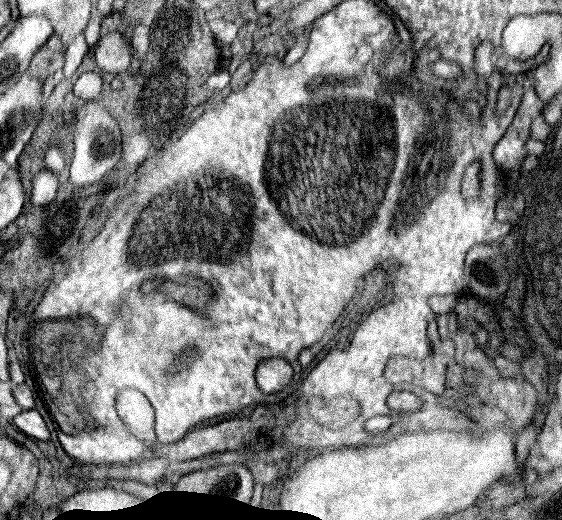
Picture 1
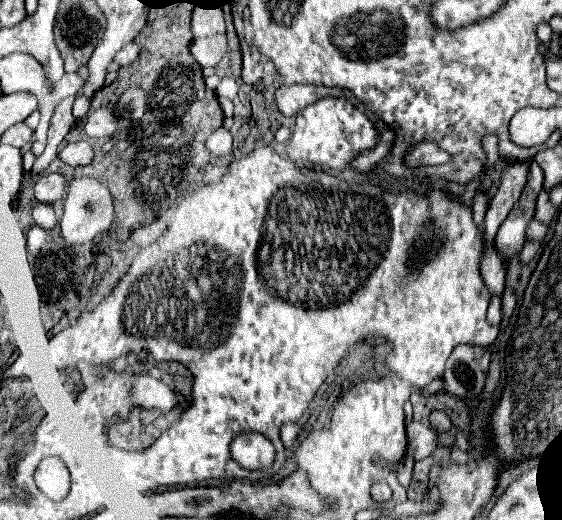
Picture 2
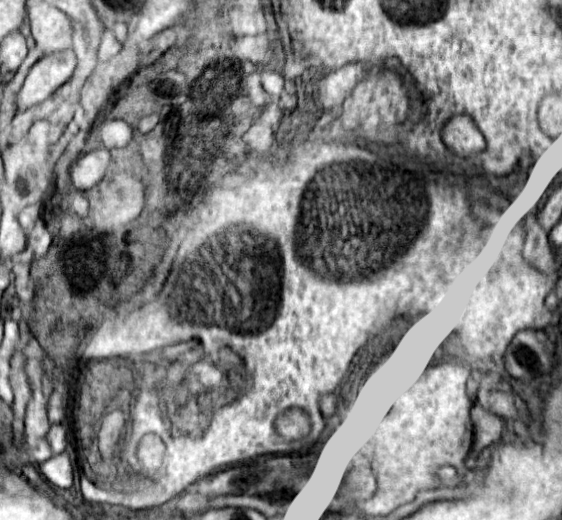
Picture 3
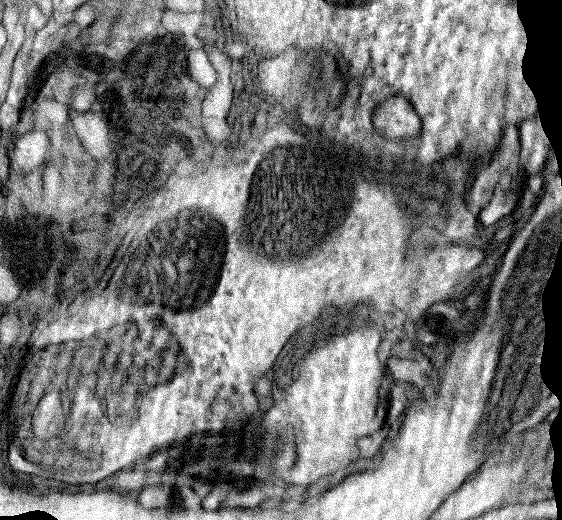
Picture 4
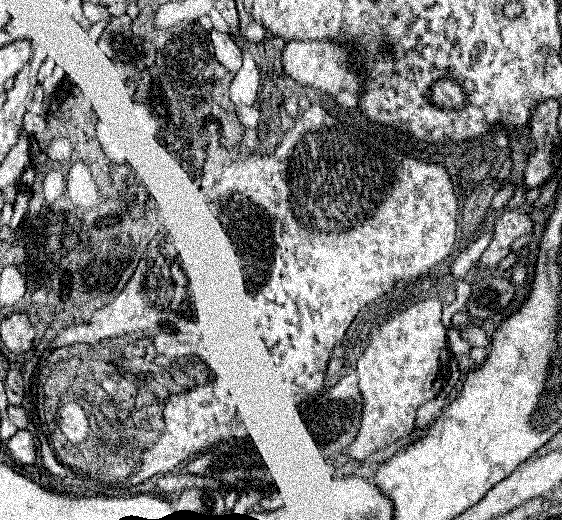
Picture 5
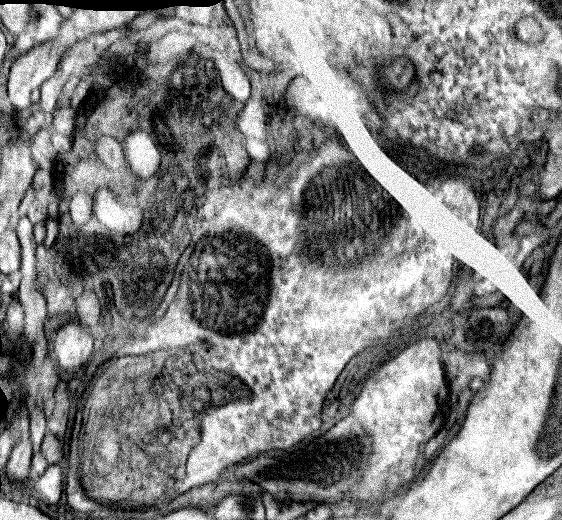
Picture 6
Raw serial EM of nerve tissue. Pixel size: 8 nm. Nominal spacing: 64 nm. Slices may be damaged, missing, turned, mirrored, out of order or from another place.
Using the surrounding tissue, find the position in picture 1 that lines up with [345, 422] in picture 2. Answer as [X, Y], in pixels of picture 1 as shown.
[365, 342]

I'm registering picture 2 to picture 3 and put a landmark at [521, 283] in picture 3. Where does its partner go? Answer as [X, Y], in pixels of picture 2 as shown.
[465, 296]

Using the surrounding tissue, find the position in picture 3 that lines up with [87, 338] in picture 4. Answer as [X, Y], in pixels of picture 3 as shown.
[148, 353]

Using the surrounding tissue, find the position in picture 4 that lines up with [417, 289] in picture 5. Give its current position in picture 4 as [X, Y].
[354, 317]

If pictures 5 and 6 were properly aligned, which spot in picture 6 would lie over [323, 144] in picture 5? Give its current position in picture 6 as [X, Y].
[343, 178]

